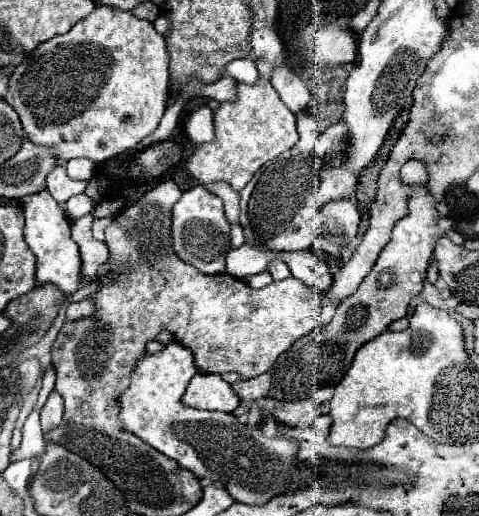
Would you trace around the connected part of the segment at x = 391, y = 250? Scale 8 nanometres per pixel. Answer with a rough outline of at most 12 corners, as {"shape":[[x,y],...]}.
{"shape":[[420,161],[408,217],[330,325],[234,383],[242,401],[308,399],[422,291],[440,213]]}

